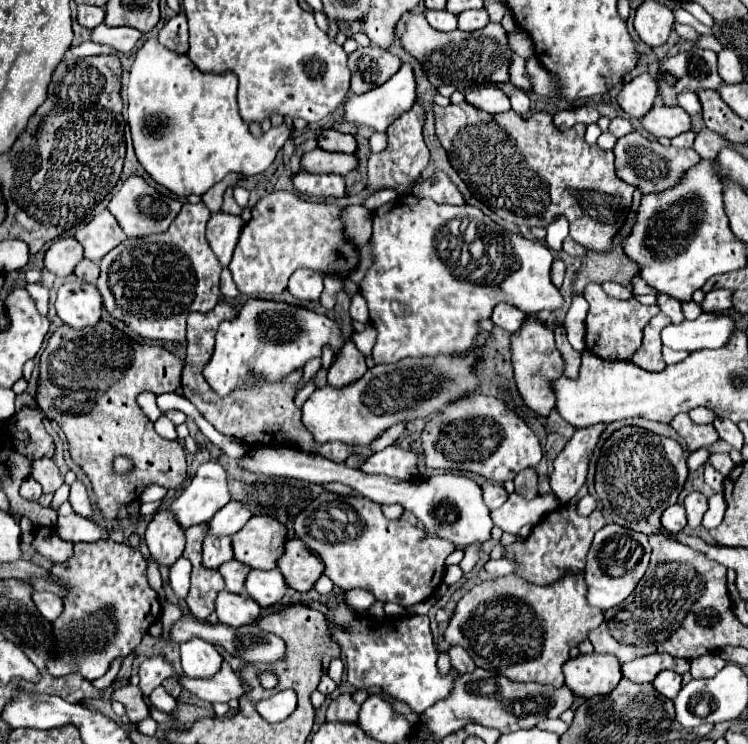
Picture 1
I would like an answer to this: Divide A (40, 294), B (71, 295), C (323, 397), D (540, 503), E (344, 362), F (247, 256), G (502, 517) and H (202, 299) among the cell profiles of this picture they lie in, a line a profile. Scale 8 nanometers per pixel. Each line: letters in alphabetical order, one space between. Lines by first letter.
A
B
C
D G
E
F
H

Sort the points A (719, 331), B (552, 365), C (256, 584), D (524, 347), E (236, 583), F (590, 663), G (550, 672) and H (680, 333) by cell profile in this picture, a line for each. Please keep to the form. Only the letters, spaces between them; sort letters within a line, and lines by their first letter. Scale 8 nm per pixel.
A H
B D
C
E
F
G

